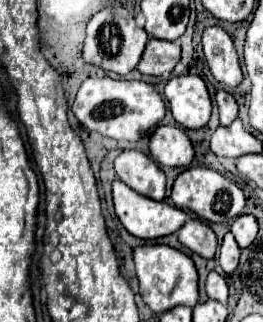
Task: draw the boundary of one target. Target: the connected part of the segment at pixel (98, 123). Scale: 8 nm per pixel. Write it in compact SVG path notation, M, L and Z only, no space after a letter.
M104 76L104 78L88 78L82 82L76 100L72 104L72 112L78 118L78 122L88 130L100 132L102 136L114 140L136 142L150 128L160 124L160 120L166 114L166 104L162 96L156 92L156 88L148 82Z

